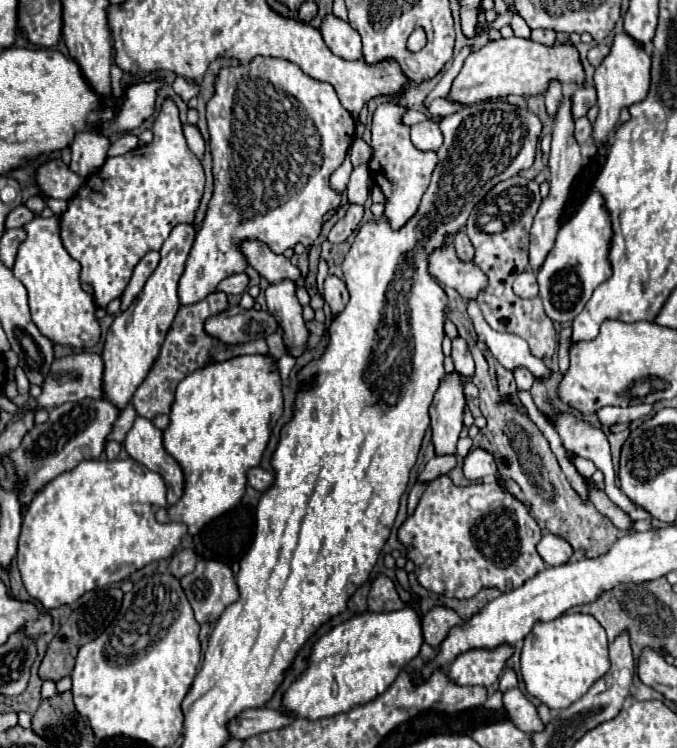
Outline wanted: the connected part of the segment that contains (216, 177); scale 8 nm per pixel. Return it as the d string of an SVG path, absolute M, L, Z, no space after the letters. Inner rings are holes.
M253 58L247 66L223 68L219 72L219 76L217 76L217 82L215 82L215 96L207 104L207 124L209 124L209 134L211 134L211 142L209 144L211 144L211 154L213 154L213 182L215 182L215 190L213 190L213 198L211 198L209 208L207 208L207 214L205 214L203 226L197 232L195 244L193 244L191 254L187 258L185 274L181 276L181 282L179 282L179 300L181 300L181 304L199 302L207 294L211 294L217 288L217 284L221 280L225 280L227 276L237 274L237 272L245 272L245 268L249 264L247 264L245 254L239 248L241 242L245 242L245 240L259 240L259 242L267 244L269 250L275 252L275 254L283 254L287 248L295 248L299 242L309 248L317 240L317 236L321 232L323 216L327 212L339 208L341 194L331 188L329 178L337 170L337 166L341 166L341 162L345 160L347 148L349 148L349 144L355 138L355 120L341 106L335 88L331 84L327 84L327 82L321 82L321 80L315 80L315 78L307 76L297 64L293 64L289 60L283 60L283 58Z

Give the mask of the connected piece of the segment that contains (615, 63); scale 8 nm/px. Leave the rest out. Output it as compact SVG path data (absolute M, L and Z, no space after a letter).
M625 32L617 34L609 56L601 62L601 66L595 70L595 88L597 88L597 106L599 106L599 116L593 124L593 140L603 142L607 136L615 130L619 122L619 112L621 108L641 102L649 94L649 70L651 70L651 58L647 56L645 48L633 42Z

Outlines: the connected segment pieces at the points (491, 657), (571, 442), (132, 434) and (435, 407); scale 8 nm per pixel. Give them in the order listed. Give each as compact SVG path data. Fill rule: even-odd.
M501 644L493 650L473 648L455 658L453 666L447 668L449 678L463 686L491 686L501 676L507 660L517 652L513 644Z
M557 412L557 414L551 418L551 422L553 422L555 430L559 432L559 436L561 436L561 440L563 440L563 446L565 446L567 450L573 450L573 452L579 454L581 458L591 460L591 462L603 472L605 494L607 494L621 510L625 510L633 520L653 520L653 516L651 516L643 506L635 504L631 498L627 498L627 496L617 488L617 484L615 484L615 472L613 472L613 466L611 466L609 440L607 440L607 434L605 434L601 428L597 428L597 426L593 426L593 424L589 424L589 422L585 422L585 420L579 418L575 412Z
M137 416L133 428L125 438L125 450L133 460L153 472L159 472L165 478L167 502L169 506L175 506L183 496L185 478L179 462L163 448L161 430L155 428L151 420Z
M453 370L451 374L445 374L435 392L429 414L433 446L437 454L455 454L455 444L463 428L463 412L467 406L463 394L463 386L467 384L467 380L467 376Z

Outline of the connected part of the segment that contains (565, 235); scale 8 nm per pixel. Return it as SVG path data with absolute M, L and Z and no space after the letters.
M591 192L577 214L559 228L557 242L537 272L539 298L543 300L545 314L553 322L573 322L573 318L577 318L577 314L581 314L581 310L589 302L593 290L609 278L609 238L611 226L607 212L603 210L603 200L597 192Z

